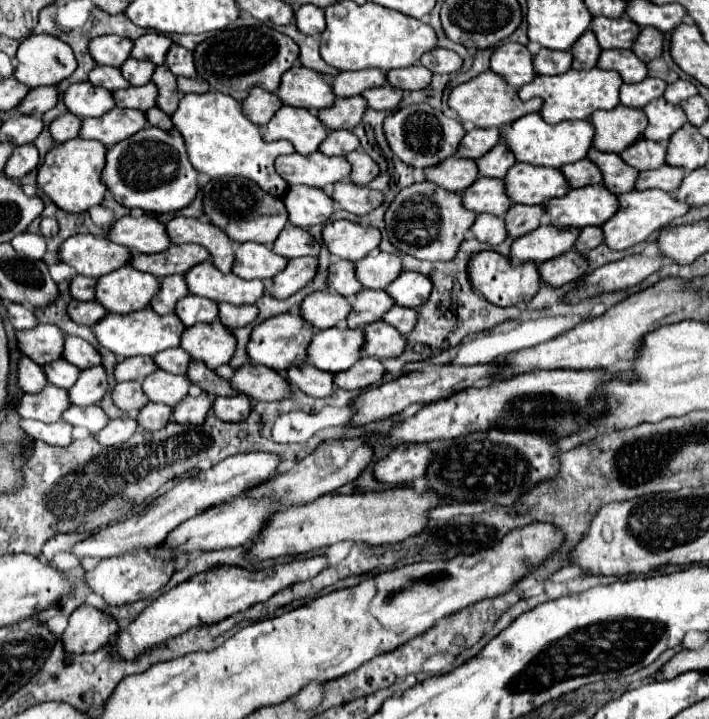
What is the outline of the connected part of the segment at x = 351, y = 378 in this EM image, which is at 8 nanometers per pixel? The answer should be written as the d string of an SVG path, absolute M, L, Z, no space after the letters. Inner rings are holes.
M362 357L360 363L354 363L348 371L336 375L336 387L340 389L366 389L382 381L386 369L376 357Z

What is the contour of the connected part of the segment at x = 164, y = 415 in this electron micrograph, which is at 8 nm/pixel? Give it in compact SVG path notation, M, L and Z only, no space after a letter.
M148 403L148 405L140 411L138 419L140 419L140 425L142 425L144 429L156 431L156 429L162 429L162 427L166 427L166 425L170 423L172 411L174 411L174 409L168 407L168 405L164 405L164 403Z

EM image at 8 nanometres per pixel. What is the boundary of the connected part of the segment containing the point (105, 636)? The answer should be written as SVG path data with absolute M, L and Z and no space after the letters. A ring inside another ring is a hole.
M80 605L72 615L62 641L70 653L94 653L110 643L112 635L118 633L114 617L98 611L90 605Z

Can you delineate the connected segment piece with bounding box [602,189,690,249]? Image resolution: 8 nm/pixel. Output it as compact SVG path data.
M646 189L646 191L624 193L624 195L620 195L620 211L612 219L608 219L608 223L602 225L606 245L610 249L628 249L628 247L634 247L634 245L646 241L654 231L658 231L664 225L668 225L670 221L674 221L676 217L686 215L688 209L690 209L688 203L680 203L678 199L674 199L666 191Z

